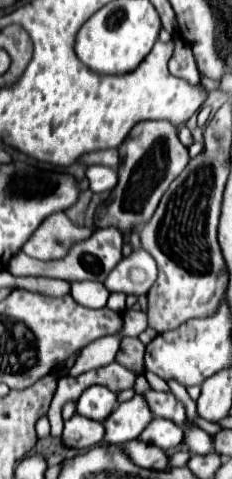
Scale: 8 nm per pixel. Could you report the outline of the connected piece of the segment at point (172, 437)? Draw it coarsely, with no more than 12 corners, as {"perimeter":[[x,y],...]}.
{"perimeter":[[155,417],[139,435],[163,451],[183,441],[183,429]]}

